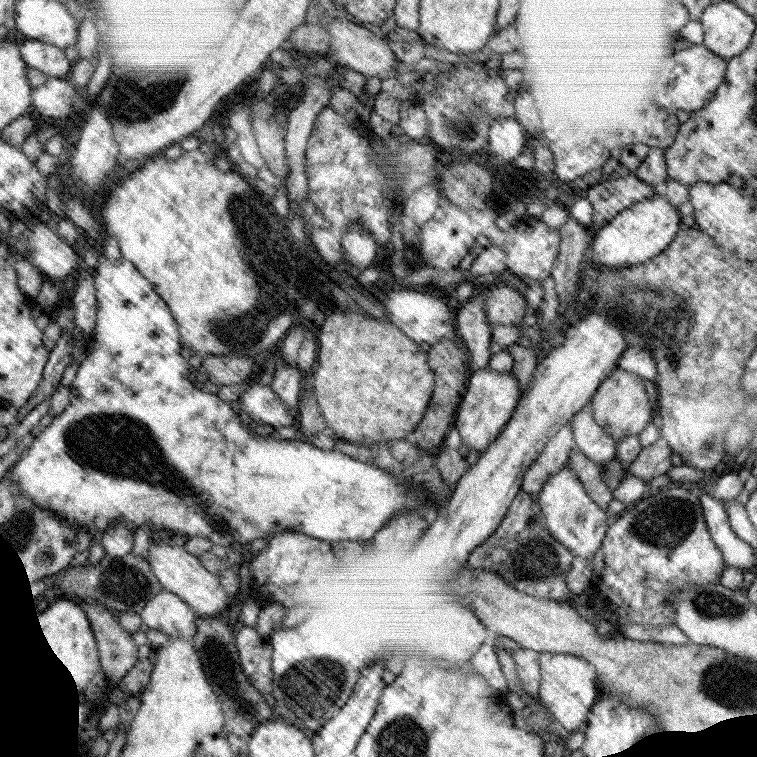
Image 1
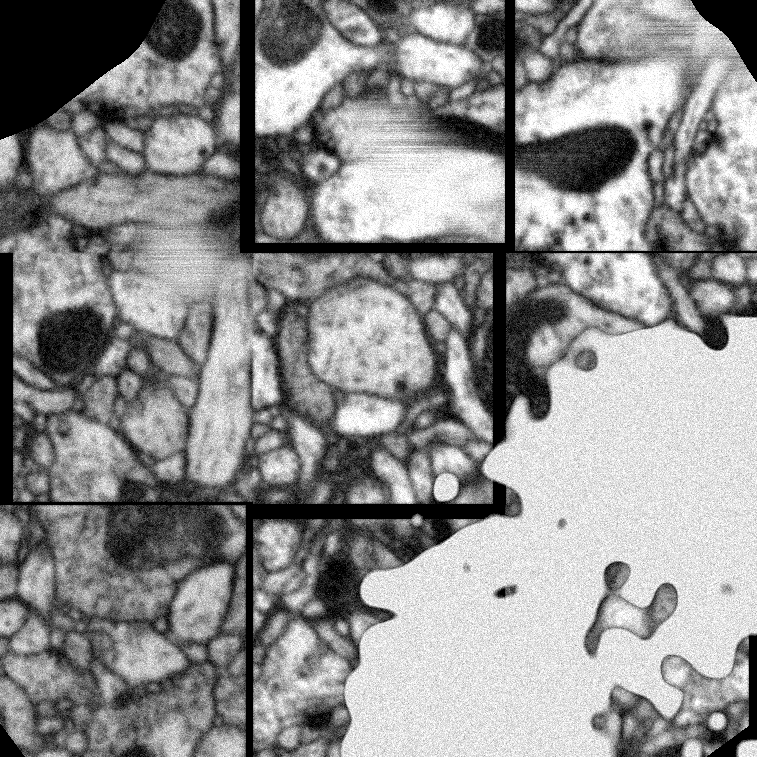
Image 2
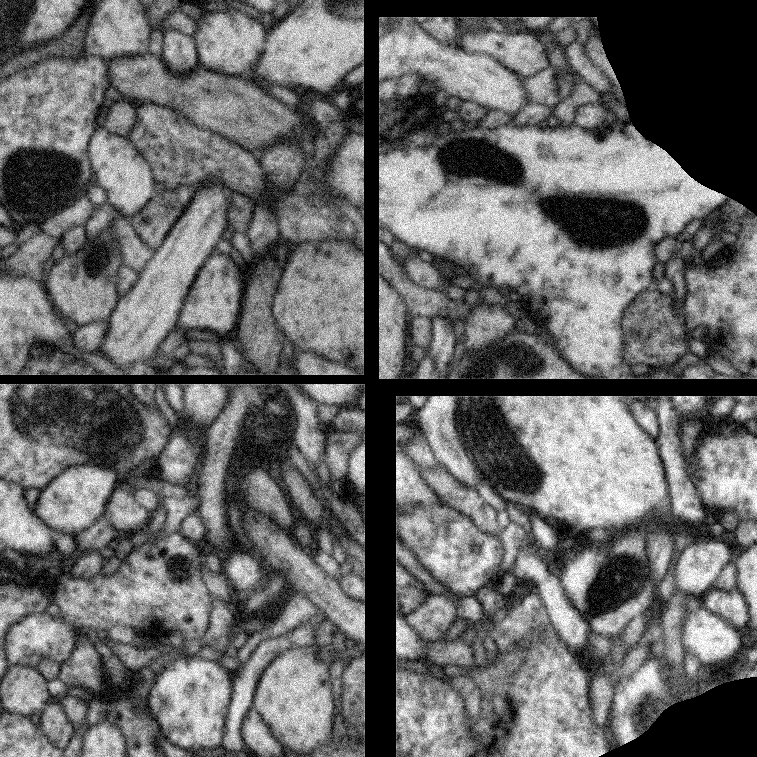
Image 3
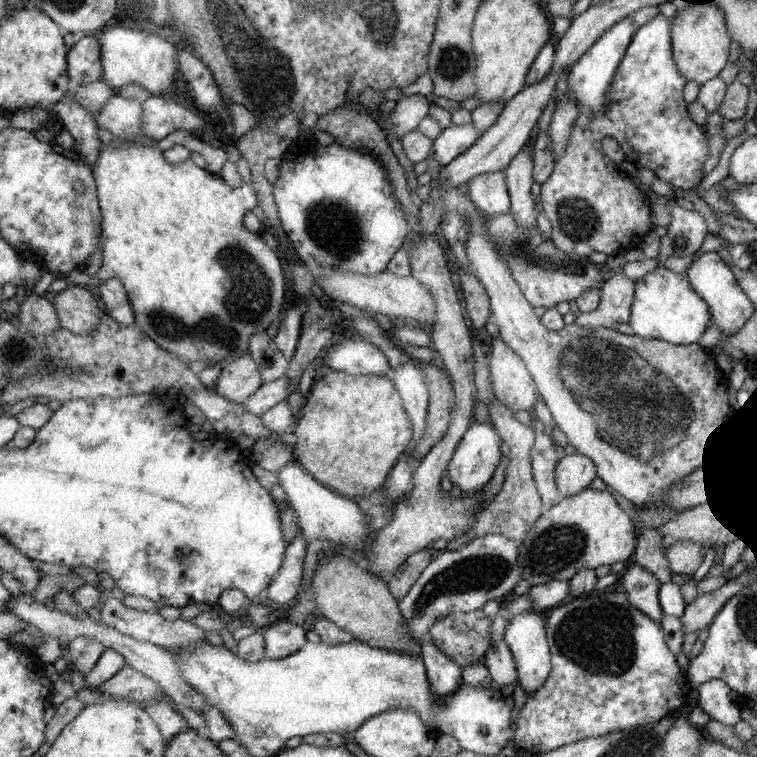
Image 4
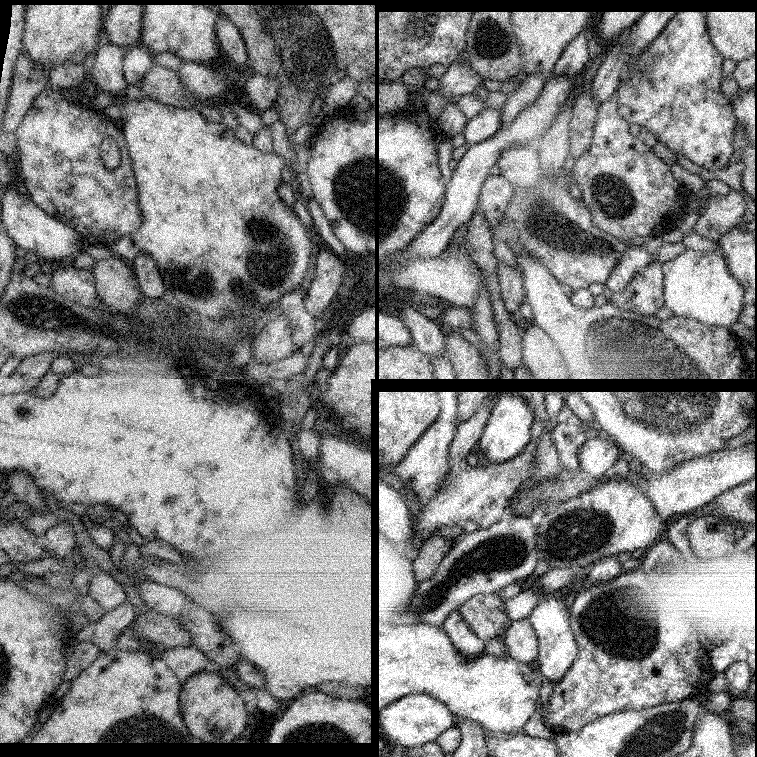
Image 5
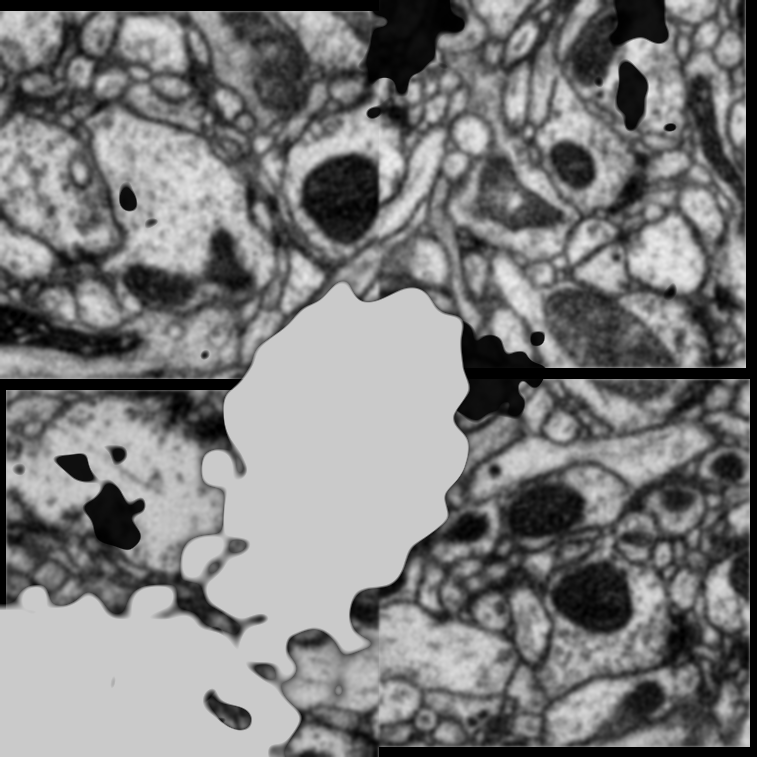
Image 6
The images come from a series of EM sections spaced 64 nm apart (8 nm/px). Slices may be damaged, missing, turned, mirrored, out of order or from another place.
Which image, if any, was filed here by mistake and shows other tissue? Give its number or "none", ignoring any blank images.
none

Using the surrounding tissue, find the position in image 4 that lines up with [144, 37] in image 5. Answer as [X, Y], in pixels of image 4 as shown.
[109, 72]

